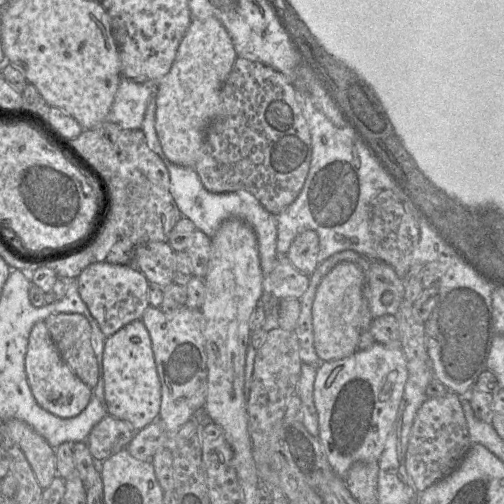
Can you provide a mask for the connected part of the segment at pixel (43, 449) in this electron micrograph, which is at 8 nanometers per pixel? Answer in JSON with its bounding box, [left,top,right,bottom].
[5,419,57,489]

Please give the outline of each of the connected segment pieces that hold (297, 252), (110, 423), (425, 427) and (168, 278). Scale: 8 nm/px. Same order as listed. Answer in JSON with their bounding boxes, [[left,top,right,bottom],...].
[[286,230,318,276],[86,414,135,461],[405,391,471,493],[133,242,174,288]]

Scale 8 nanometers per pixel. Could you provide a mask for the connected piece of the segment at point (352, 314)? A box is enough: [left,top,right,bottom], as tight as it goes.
[312,262,364,362]

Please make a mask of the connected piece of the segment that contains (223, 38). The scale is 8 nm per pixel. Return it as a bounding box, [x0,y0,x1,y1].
[155,19,236,166]

